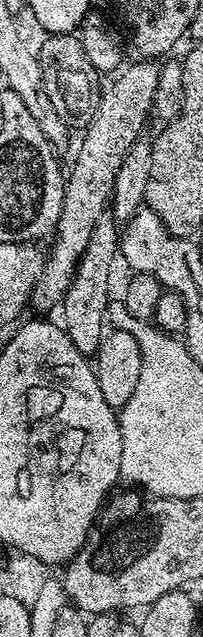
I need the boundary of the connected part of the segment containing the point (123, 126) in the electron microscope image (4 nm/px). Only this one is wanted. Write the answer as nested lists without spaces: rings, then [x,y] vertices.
[[[139,59],[135,65],[128,65],[120,70],[117,75],[119,77],[115,78],[113,81],[113,86],[106,88],[101,94],[101,102],[99,103],[99,111],[95,111],[95,119],[91,119],[91,123],[85,126],[83,132],[80,134],[81,146],[77,149],[77,158],[73,161],[73,170],[68,170],[67,180],[65,183],[65,198],[63,199],[63,207],[61,208],[61,214],[57,220],[57,227],[53,230],[51,234],[51,242],[53,241],[53,246],[50,247],[49,253],[47,249],[47,256],[45,257],[45,266],[41,269],[41,274],[39,279],[35,283],[33,288],[33,296],[31,298],[32,308],[37,309],[49,309],[53,304],[64,302],[65,292],[67,287],[71,287],[71,279],[75,275],[77,270],[77,260],[83,255],[83,251],[87,251],[87,243],[91,239],[91,231],[95,231],[95,223],[99,223],[99,215],[105,213],[111,205],[113,200],[113,188],[115,187],[115,175],[119,175],[119,167],[123,167],[123,159],[127,159],[127,155],[131,151],[131,143],[135,143],[137,137],[142,136],[146,132],[145,130],[145,120],[150,120],[153,111],[153,100],[155,99],[155,87],[159,84],[159,68],[152,60],[149,59]]]

